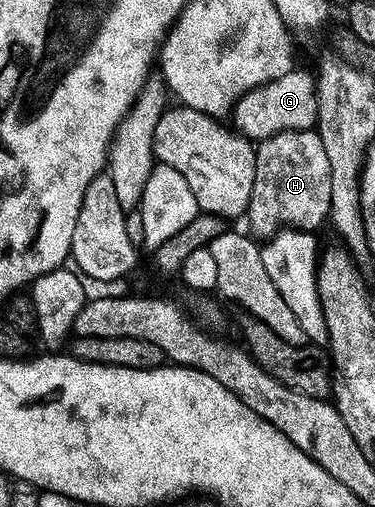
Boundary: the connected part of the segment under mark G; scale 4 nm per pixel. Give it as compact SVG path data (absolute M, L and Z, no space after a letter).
M296 67L281 79L248 90L230 114L230 123L235 132L250 141L263 141L284 130L313 130L317 120L316 77L312 71L310 73L302 67Z

